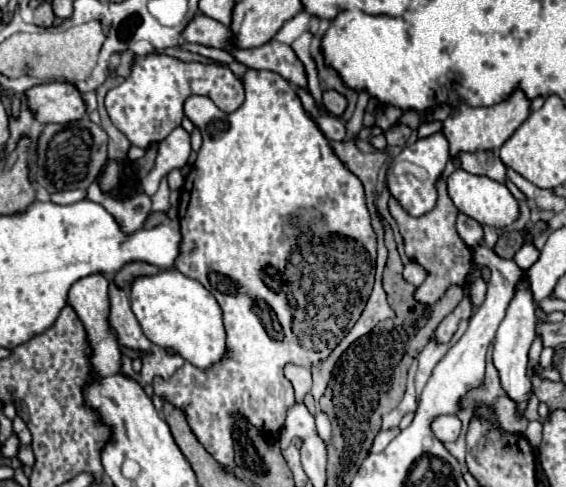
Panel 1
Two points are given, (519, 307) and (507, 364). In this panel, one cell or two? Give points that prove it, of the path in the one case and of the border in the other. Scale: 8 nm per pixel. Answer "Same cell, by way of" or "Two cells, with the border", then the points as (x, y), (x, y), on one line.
Same cell, by way of (510, 335)

